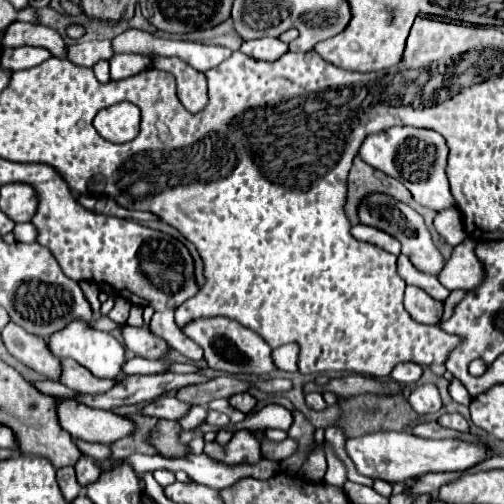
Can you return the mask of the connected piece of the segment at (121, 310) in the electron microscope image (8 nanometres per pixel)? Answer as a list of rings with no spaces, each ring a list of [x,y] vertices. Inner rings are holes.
[[[117,298],[113,310],[109,312],[109,318],[113,322],[117,322],[117,324],[125,324],[127,322],[127,316],[129,316],[129,310],[131,310],[131,304],[125,298]]]

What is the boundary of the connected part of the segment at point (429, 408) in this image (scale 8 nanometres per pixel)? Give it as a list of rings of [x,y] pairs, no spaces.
[[[435,384],[415,386],[411,396],[409,396],[409,402],[417,414],[433,414],[433,412],[439,412],[443,406],[439,390]]]

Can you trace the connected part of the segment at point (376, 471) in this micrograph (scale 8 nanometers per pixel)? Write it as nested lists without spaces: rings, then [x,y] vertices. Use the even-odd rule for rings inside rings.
[[[375,432],[345,442],[345,450],[353,460],[359,474],[369,478],[381,478],[387,482],[405,482],[407,478],[419,478],[429,472],[463,472],[479,462],[487,460],[489,448],[477,442],[465,442],[461,438],[427,440],[413,436],[411,432]]]

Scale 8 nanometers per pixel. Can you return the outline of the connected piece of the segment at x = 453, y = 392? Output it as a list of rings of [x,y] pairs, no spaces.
[[[456,378],[450,381],[449,393],[454,401],[466,406],[469,406],[472,400],[465,386]]]

